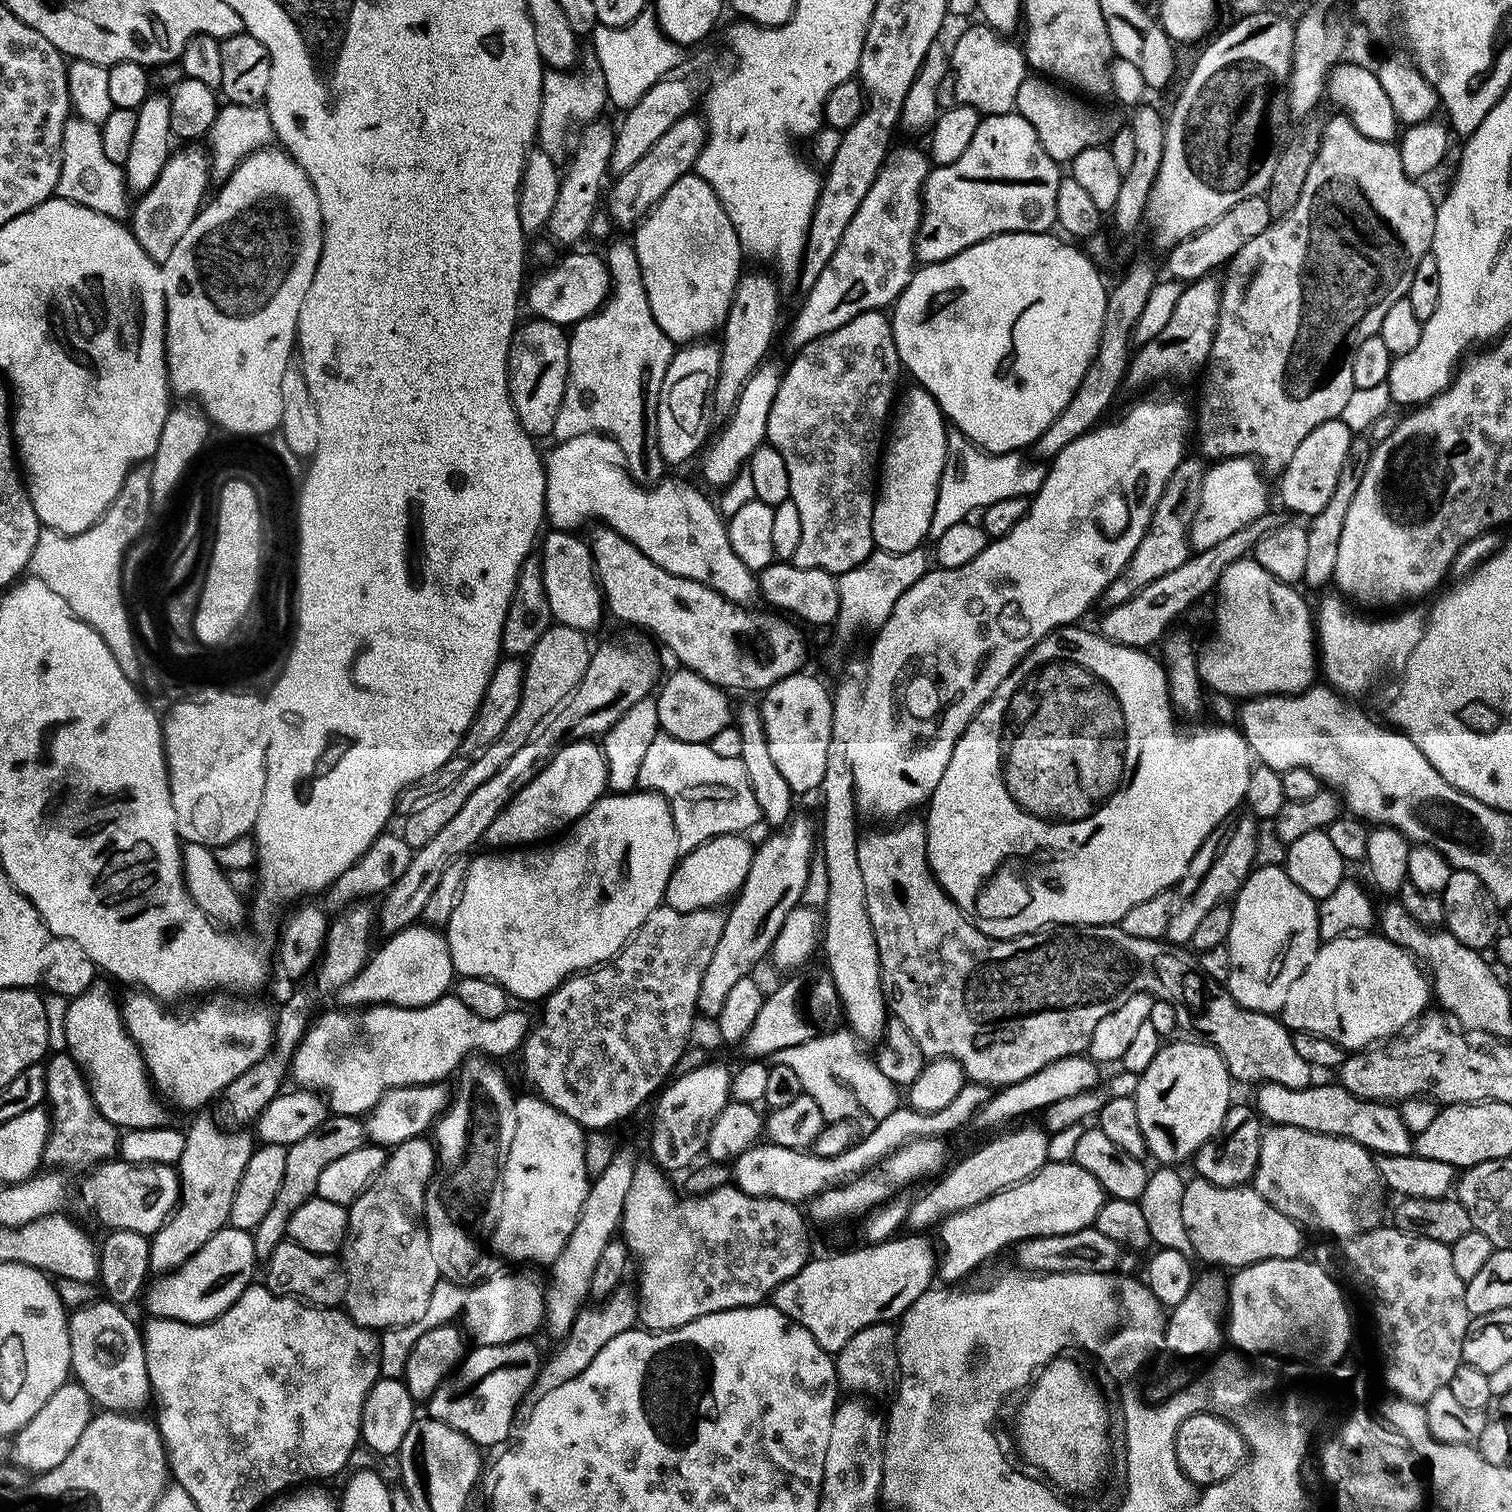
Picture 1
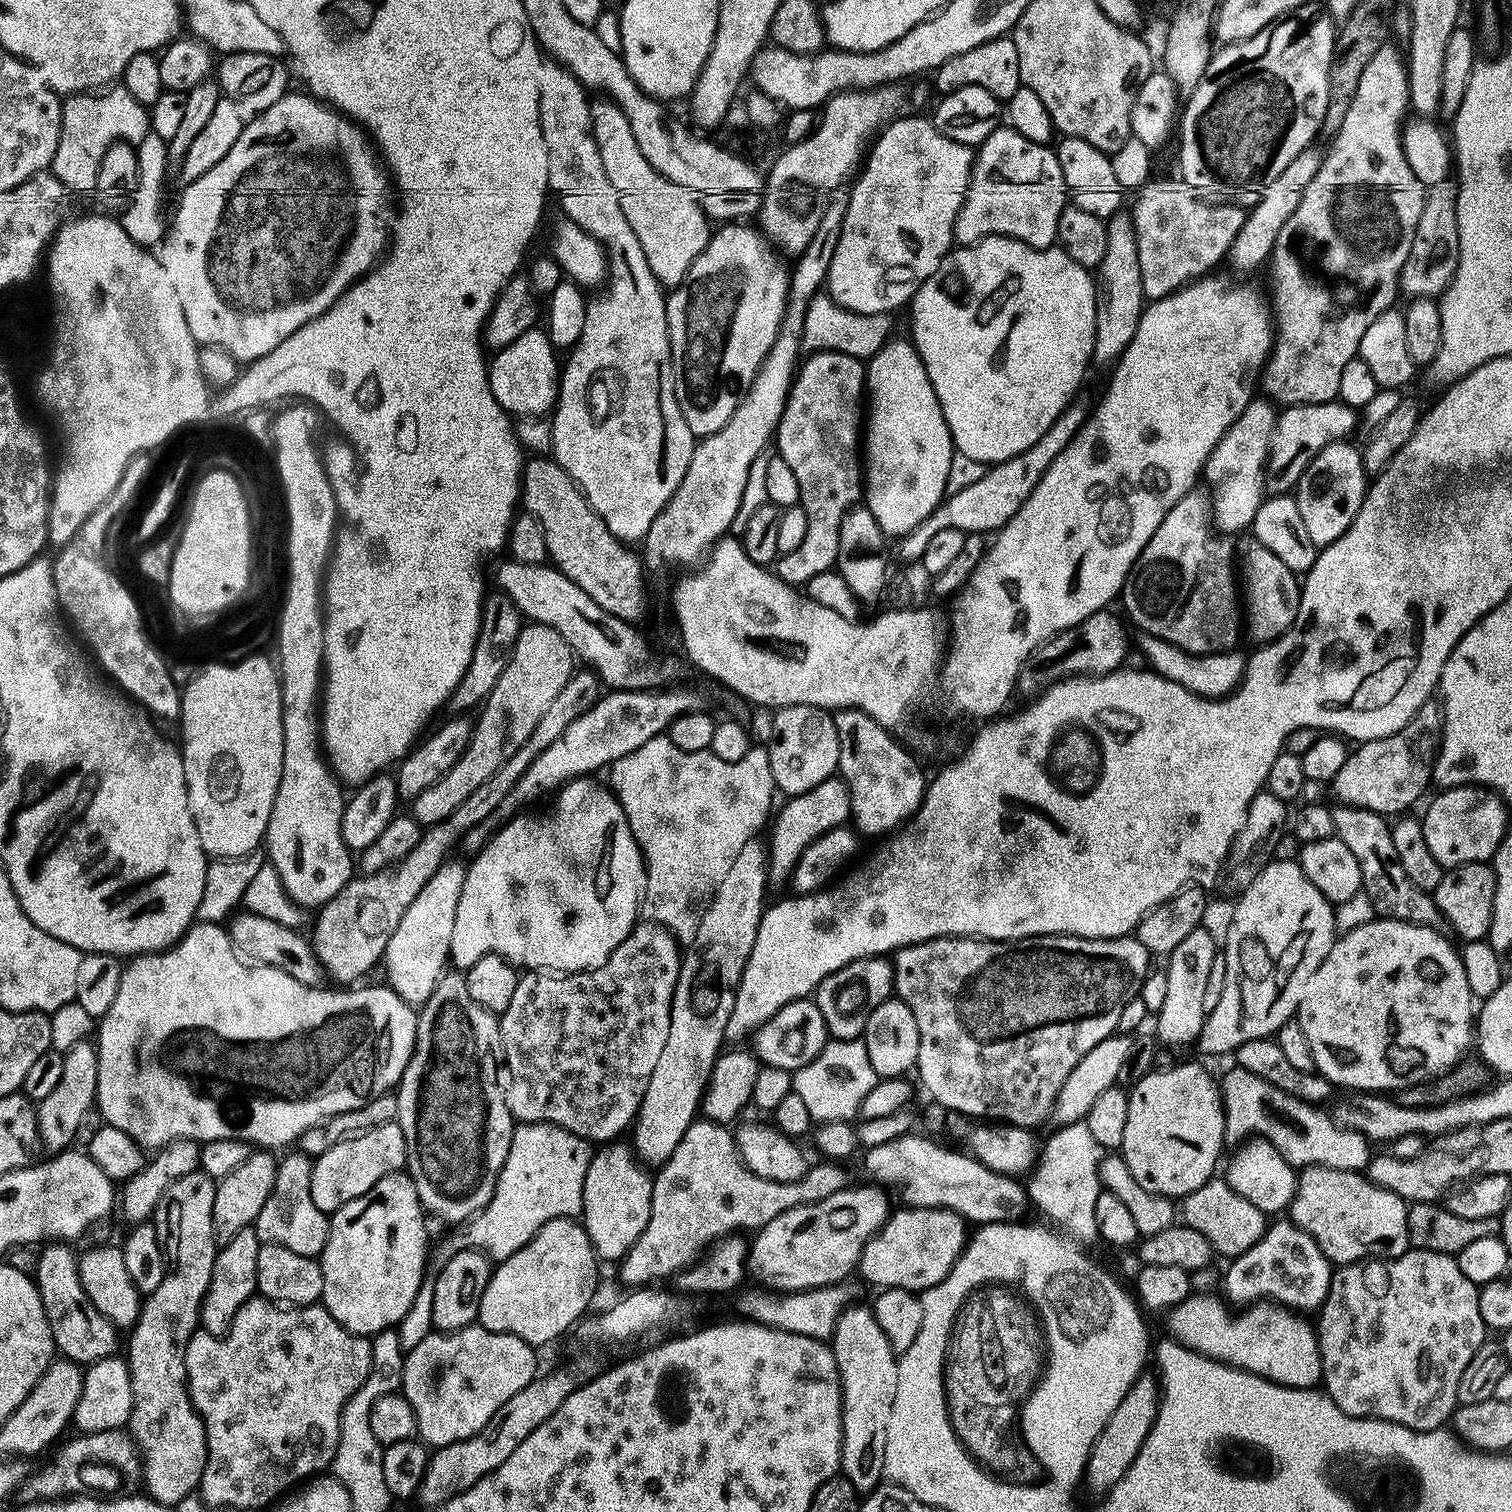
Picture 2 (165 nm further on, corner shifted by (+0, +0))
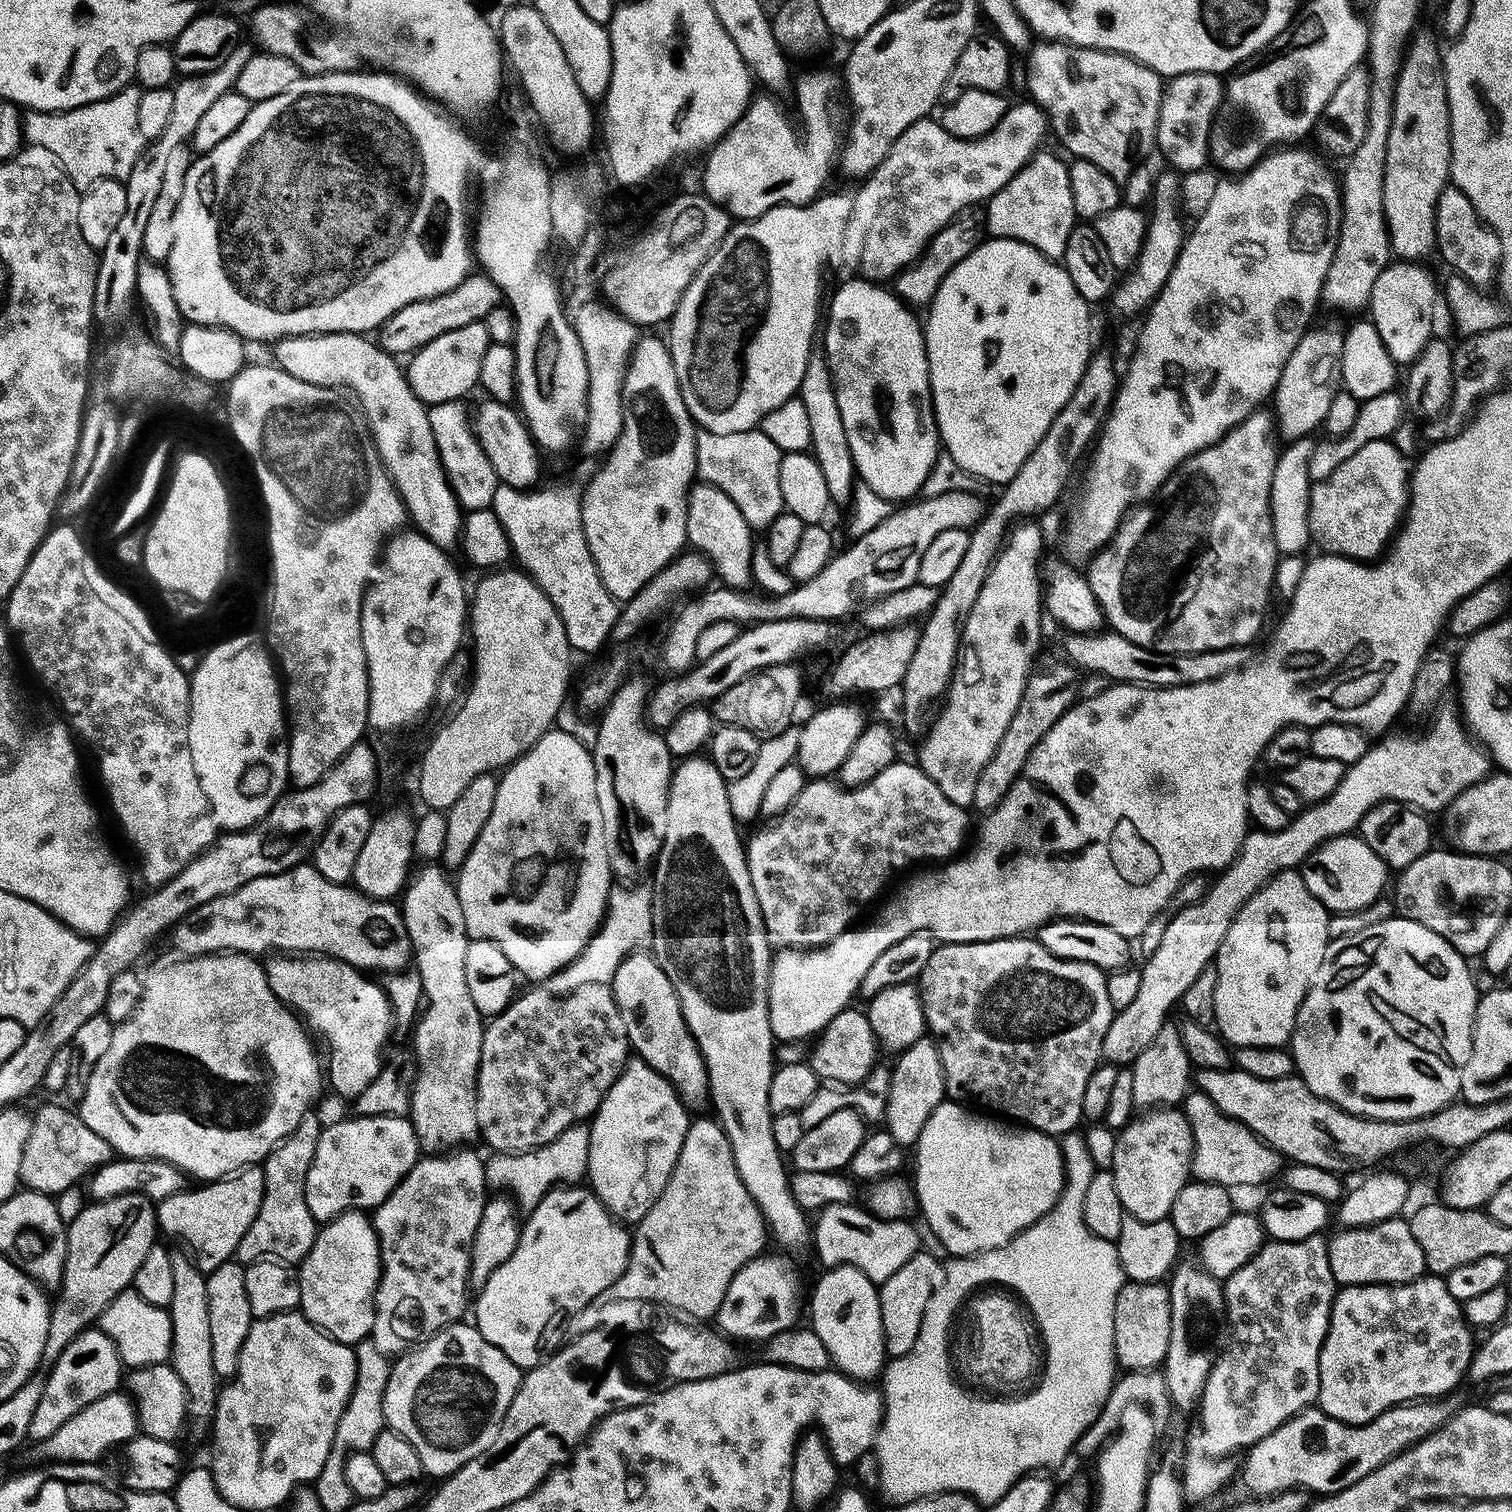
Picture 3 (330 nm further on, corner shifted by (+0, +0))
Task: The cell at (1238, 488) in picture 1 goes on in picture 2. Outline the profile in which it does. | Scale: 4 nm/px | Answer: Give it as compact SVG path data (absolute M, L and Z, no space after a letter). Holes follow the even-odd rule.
M1339 399L1331 400L1325 404L1294 404L1285 407L1276 420L1276 429L1272 435L1272 444L1268 447L1268 462L1266 465L1266 488L1272 494L1288 494L1296 487L1302 478L1306 466L1320 453L1327 444L1343 441L1356 428L1357 409L1349 404L1340 403Z

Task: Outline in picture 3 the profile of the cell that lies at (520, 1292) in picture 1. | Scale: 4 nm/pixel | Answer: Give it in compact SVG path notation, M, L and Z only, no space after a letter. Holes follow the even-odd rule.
M576 1182L552 1188L538 1202L538 1206L527 1213L527 1216L520 1230L518 1246L514 1246L514 1254L510 1254L510 1258L506 1258L506 1262L502 1262L502 1266L498 1266L498 1270L494 1270L494 1274L490 1274L486 1286L479 1289L477 1296L480 1297L477 1300L475 1297L474 1300L474 1312L476 1308L475 1328L482 1334L482 1338L486 1338L486 1342L498 1346L498 1350L502 1350L502 1354L506 1354L506 1358L510 1358L510 1362L517 1364L521 1370L536 1368L549 1354L556 1351L561 1343L560 1331L563 1330L564 1323L571 1316L578 1315L591 1300L599 1301L602 1290L606 1290L614 1282L618 1282L618 1278L626 1270L628 1252L632 1249L632 1238L629 1229L606 1210L606 1206L596 1197L596 1193L592 1191L591 1187L581 1186Z

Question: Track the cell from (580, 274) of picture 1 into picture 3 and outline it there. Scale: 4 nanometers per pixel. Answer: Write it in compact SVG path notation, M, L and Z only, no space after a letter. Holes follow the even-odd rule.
M479 322L440 334L409 357L410 362L404 368L406 379L416 397L425 405L463 399L472 387L475 389L479 385L482 358L486 358L490 343L486 325Z

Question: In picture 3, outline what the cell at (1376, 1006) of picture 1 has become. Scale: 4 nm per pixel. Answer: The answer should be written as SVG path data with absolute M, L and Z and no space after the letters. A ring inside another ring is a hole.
M1399 914L1390 917L1388 921L1370 925L1369 928L1353 936L1335 937L1329 943L1324 965L1316 971L1312 985L1304 995L1304 1001L1300 1003L1296 1015L1296 1029L1292 1031L1290 1051L1295 1071L1300 1079L1306 1082L1311 1092L1318 1094L1322 1099L1337 1104L1342 1110L1355 1116L1365 1116L1367 1120L1417 1120L1453 1103L1459 1097L1456 1095L1463 1090L1464 1080L1466 1081L1468 1076L1468 1063L1472 1053L1472 1031L1476 1021L1478 991L1476 992L1476 980L1472 977L1468 964L1466 957L1458 950L1454 950L1454 946L1450 946L1446 938Z

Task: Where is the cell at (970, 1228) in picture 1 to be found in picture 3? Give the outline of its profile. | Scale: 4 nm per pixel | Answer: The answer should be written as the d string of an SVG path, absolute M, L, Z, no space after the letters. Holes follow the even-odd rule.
M856 1202L846 1204L831 1204L819 1209L817 1220L814 1220L814 1244L816 1254L824 1263L825 1269L837 1268L840 1264L849 1264L876 1285L886 1282L894 1270L906 1266L916 1252L921 1251L920 1232L907 1219L884 1220L869 1212L867 1207L856 1205Z

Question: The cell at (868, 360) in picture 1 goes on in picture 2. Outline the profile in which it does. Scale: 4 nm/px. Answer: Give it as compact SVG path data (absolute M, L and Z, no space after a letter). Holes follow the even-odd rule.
M813 352L799 365L788 404L776 427L774 448L789 463L794 478L798 478L799 507L806 510L806 538L793 552L777 559L774 571L781 580L793 586L807 586L814 574L833 571L838 558L839 530L842 520L855 508L862 496L862 412L860 403L866 400L866 368L856 356L841 352Z

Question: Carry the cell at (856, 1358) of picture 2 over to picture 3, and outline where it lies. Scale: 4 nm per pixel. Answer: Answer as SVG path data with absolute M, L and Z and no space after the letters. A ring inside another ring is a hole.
M840 1264L837 1268L827 1269L823 1273L825 1276L816 1284L816 1289L812 1292L812 1321L810 1327L812 1331L822 1338L822 1346L826 1346L828 1359L845 1376L851 1376L857 1382L872 1382L881 1375L886 1363L886 1353L884 1351L884 1330L882 1324L882 1310L880 1309L880 1293L878 1285L862 1270L858 1270L849 1264Z

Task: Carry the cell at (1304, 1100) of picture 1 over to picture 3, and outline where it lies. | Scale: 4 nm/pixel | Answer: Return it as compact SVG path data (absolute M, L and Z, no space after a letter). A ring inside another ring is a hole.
M1189 1091L1182 1101L1182 1111L1193 1130L1192 1176L1195 1179L1223 1184L1229 1190L1236 1190L1239 1184L1264 1184L1271 1176L1281 1175L1281 1154L1254 1135L1242 1122L1226 1115L1205 1092Z

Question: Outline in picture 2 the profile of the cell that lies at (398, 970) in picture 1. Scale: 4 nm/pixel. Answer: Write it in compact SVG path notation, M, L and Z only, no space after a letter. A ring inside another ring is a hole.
M445 861L436 874L424 884L414 902L408 906L390 938L382 959L388 972L387 983L408 1004L422 1006L429 1000L434 986L447 969L450 957L450 938L453 937L454 920L457 917L457 902L465 884L465 863Z

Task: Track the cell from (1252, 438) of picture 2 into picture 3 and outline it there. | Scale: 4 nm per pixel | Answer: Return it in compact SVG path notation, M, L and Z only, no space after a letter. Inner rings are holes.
M1324 324L1321 328L1309 327L1298 342L1294 354L1282 370L1274 393L1274 419L1281 441L1291 442L1311 437L1315 428L1323 425L1326 414L1330 414L1330 402L1334 402L1336 393L1341 391L1340 359L1344 353L1345 329Z

